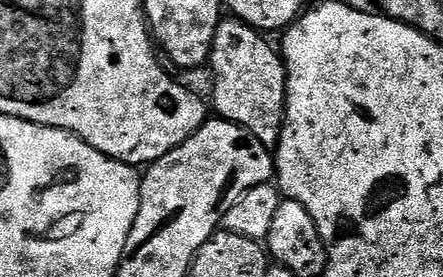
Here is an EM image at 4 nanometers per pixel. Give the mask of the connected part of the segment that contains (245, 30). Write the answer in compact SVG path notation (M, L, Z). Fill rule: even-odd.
M222 17L211 44L207 70L213 73L212 113L218 118L225 119L226 122L233 122L236 126L243 127L247 132L251 132L251 136L255 136L255 140L273 148L276 147L285 123L285 64L274 43L272 46L265 38L268 37L262 31L247 25L240 18Z

